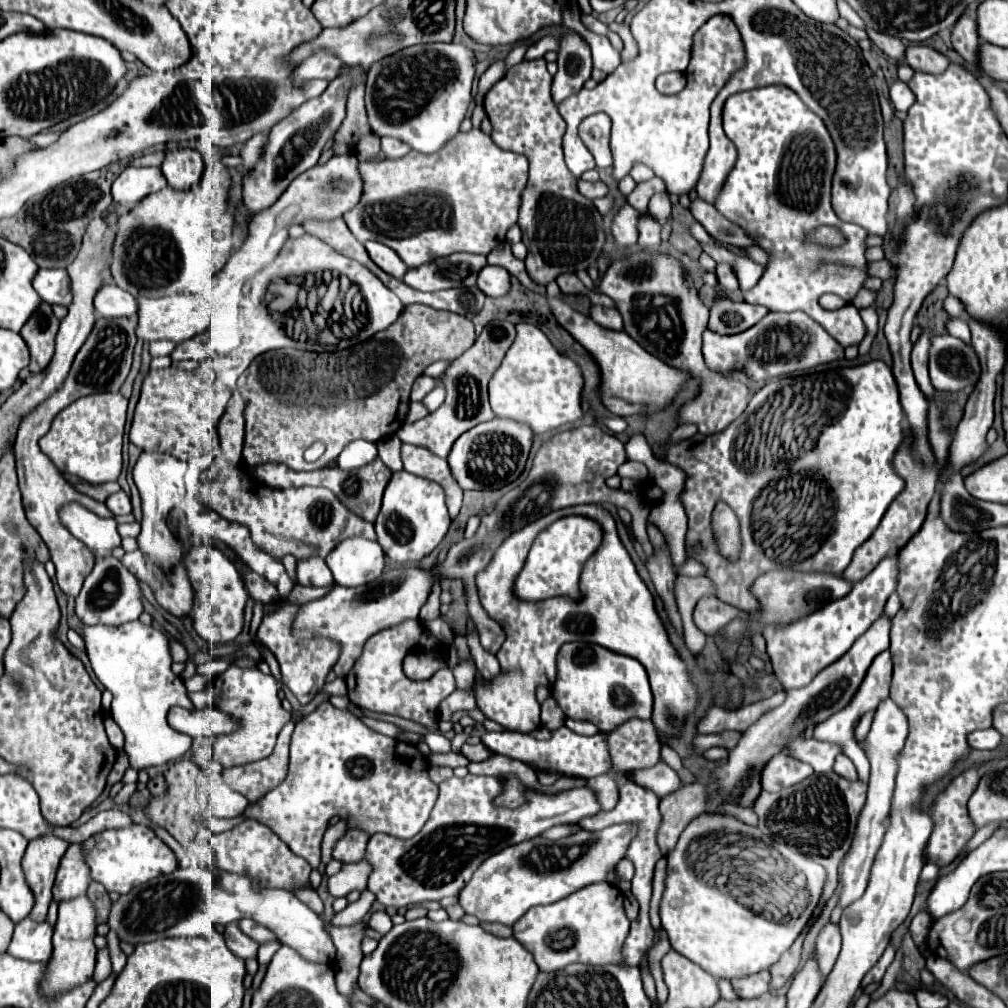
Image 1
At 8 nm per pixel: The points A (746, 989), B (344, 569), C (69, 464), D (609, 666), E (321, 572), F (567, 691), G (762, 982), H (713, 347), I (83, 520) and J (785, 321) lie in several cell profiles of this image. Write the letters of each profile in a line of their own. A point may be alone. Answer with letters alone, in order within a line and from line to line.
A G
B
C
D F
E
H J
I

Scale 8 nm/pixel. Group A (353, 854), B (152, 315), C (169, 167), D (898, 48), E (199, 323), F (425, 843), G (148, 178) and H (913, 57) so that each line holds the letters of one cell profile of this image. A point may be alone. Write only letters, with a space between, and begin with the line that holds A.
A
B E
C
D
F
G
H

